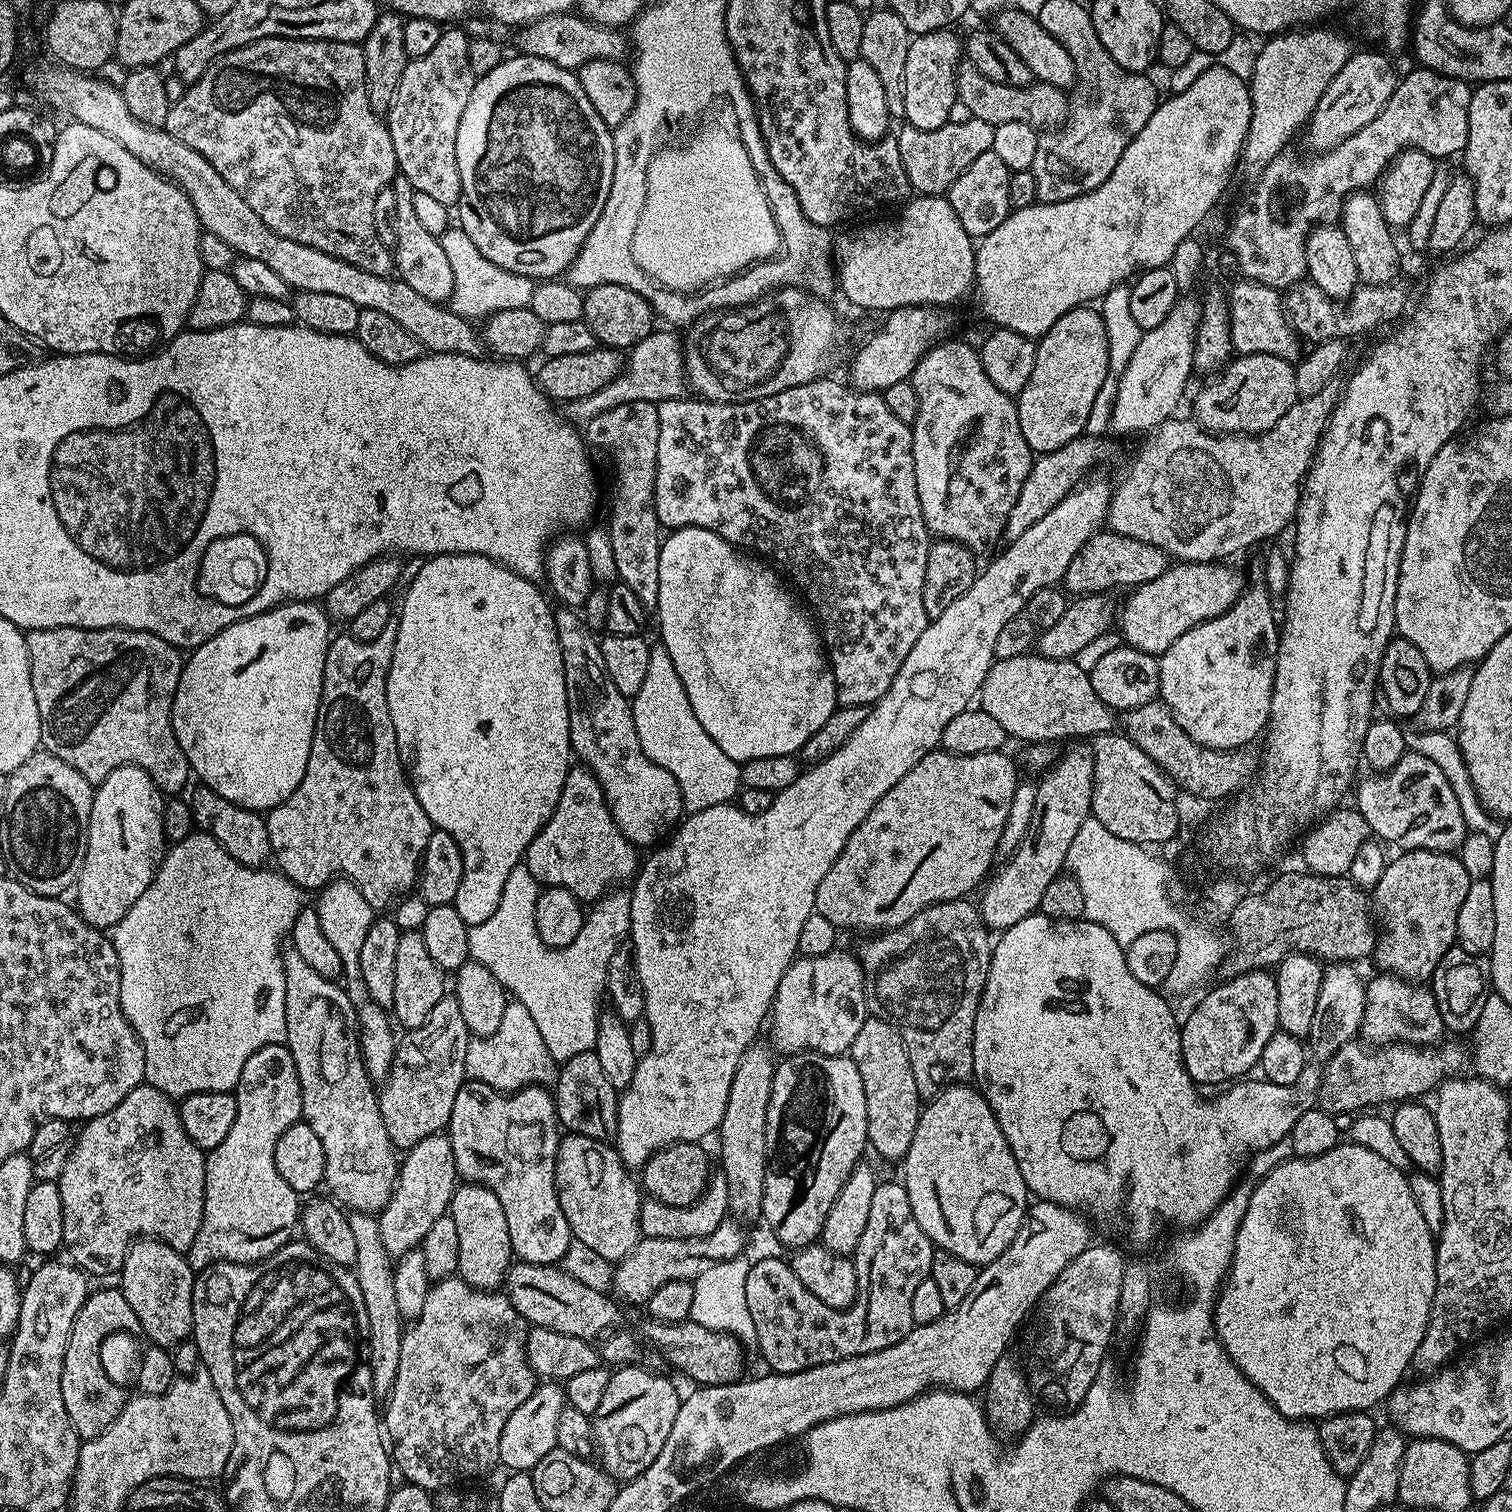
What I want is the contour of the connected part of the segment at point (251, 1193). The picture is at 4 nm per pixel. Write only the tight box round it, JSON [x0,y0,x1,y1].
[187,1043,302,1270]

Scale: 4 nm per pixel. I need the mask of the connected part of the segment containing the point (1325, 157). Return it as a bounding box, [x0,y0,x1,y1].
[1226,66,1472,290]

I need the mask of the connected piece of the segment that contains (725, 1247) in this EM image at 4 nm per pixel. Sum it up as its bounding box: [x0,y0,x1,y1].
[612,1218,744,1305]

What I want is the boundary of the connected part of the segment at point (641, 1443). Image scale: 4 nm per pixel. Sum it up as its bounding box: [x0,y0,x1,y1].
[591,1366,681,1482]

